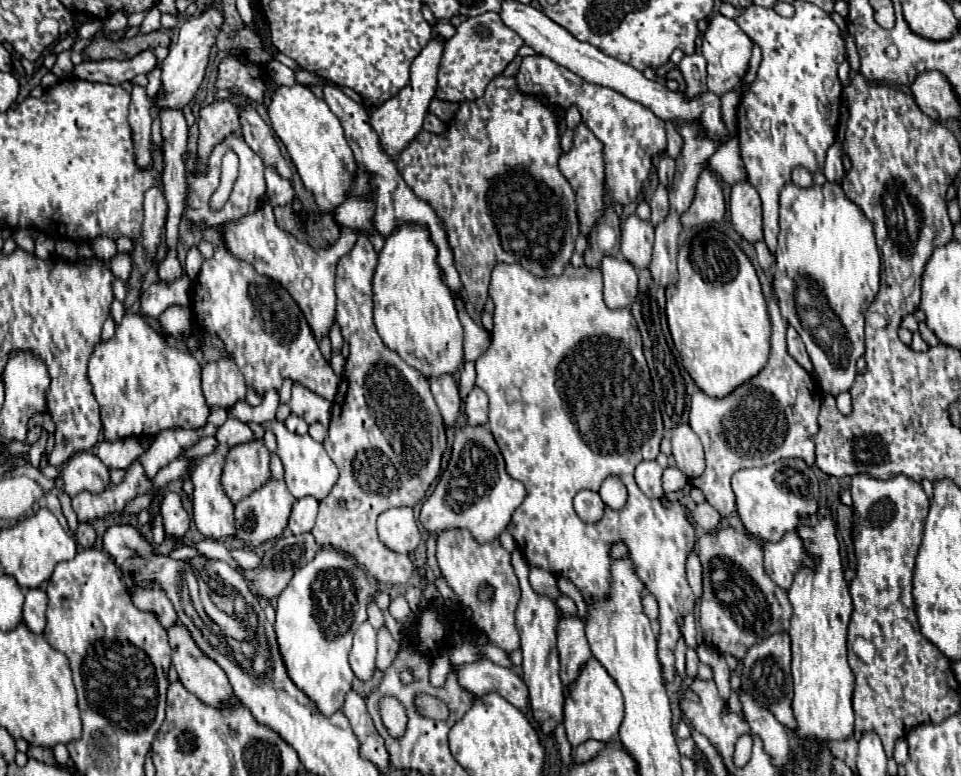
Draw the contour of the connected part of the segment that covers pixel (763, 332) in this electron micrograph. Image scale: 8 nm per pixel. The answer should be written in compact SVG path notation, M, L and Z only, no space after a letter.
M710 227L680 247L678 281L665 291L668 327L684 369L710 397L726 397L768 361L770 317L758 275L744 251Z

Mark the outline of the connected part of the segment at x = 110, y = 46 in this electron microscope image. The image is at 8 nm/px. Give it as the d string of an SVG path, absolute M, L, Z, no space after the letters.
M154 31L148 35L136 35L132 39L124 39L124 41L110 41L108 37L98 37L94 41L90 41L90 45L84 49L84 59L86 61L102 61L102 59L132 59L134 55L138 55L138 51L146 51L146 49L154 49L158 45L162 47L170 47L170 37L162 31Z

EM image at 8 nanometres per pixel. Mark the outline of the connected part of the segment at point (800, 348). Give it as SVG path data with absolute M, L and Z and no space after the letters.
M788 325L788 353L790 353L808 373L814 375L814 367L812 367L812 361L808 359L808 355L806 355L804 343L802 343L802 339L798 339L796 329L790 327L790 325Z

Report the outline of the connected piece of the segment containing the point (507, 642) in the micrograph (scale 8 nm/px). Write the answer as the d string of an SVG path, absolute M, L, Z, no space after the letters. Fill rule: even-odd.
M452 529L452 531L444 531L438 537L436 557L442 569L442 575L446 577L448 585L456 591L460 603L464 603L466 607L474 611L474 617L470 619L470 629L486 633L490 641L498 645L500 649L504 649L506 653L520 649L520 637L514 625L514 611L520 599L520 587L518 587L514 569L510 565L510 553L500 545L500 541L494 539L490 543L478 545L474 543L468 531ZM482 587L494 589L494 595L488 601L480 601L476 595Z

